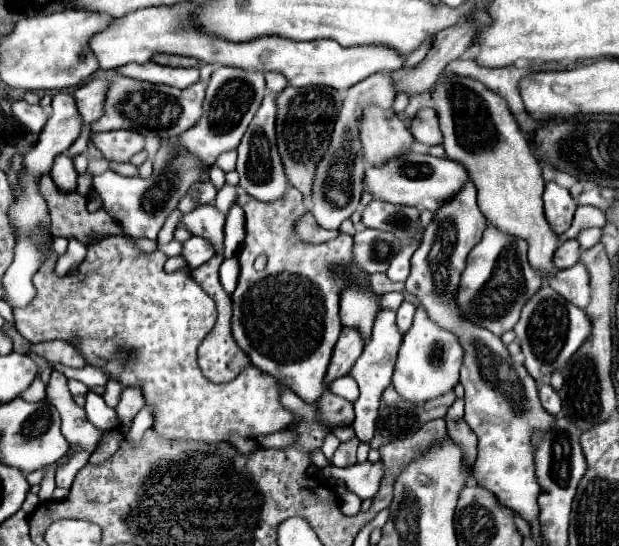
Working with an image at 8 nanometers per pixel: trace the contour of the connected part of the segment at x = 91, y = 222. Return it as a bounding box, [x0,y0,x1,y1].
[40,174,122,244]

